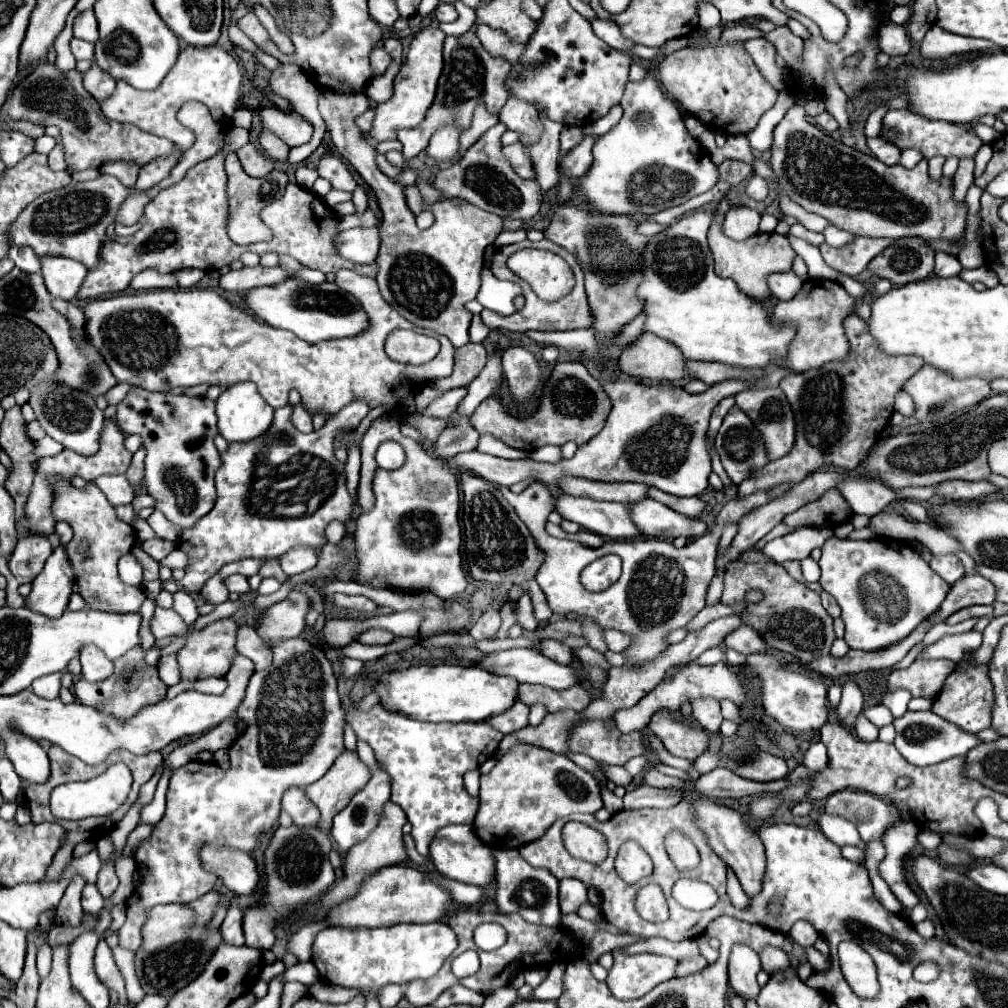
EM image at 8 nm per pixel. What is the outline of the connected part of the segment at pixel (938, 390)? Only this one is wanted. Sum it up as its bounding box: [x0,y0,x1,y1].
[903,364,991,424]

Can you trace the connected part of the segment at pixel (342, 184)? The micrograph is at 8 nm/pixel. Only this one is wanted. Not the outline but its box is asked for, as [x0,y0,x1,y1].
[317,156,357,192]

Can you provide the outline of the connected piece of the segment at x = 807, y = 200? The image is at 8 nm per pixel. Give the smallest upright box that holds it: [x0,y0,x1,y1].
[771,106,967,238]

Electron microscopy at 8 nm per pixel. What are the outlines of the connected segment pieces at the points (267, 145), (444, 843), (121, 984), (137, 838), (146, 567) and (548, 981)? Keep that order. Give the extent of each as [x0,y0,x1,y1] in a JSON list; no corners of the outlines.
[[249,124,289,160],[429,824,495,886],[95,940,129,1006],[123,824,153,856],[131,544,159,582],[533,960,567,1000]]

